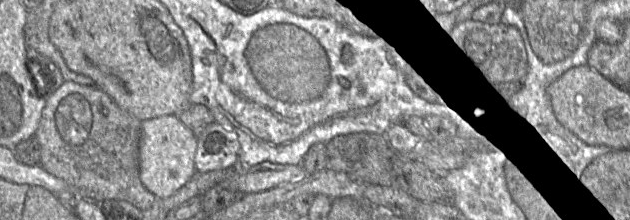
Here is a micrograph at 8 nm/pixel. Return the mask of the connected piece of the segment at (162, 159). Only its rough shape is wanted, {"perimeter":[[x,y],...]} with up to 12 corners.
{"perimeter":[[176,115],[143,121],[141,182],[171,196],[195,174],[195,134]]}

